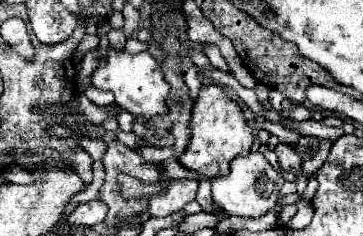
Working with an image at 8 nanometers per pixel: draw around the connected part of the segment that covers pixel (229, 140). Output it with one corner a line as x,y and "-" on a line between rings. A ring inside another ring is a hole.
207,85
201,89
199,99
193,107
193,119
191,119
191,139
187,143
187,151
179,157
179,163
195,171
201,179
215,179
221,175
227,175
231,159
239,155
249,155
253,145
253,129
247,125
241,107
231,101
225,91
217,85

